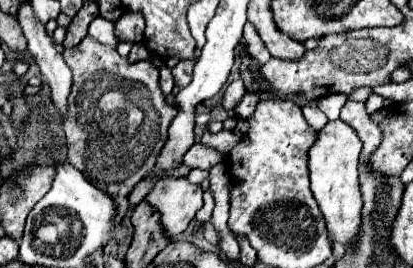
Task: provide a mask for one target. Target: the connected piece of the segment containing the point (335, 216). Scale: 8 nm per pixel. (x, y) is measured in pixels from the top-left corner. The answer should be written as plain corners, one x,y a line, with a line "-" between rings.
337,119
337,121
325,123
325,127
317,131
315,143
309,149
311,191
327,221
331,241
339,241
341,245
351,245
361,225
361,191
357,181
357,165
359,165
361,147
363,143
357,137
355,129
345,125
341,119

